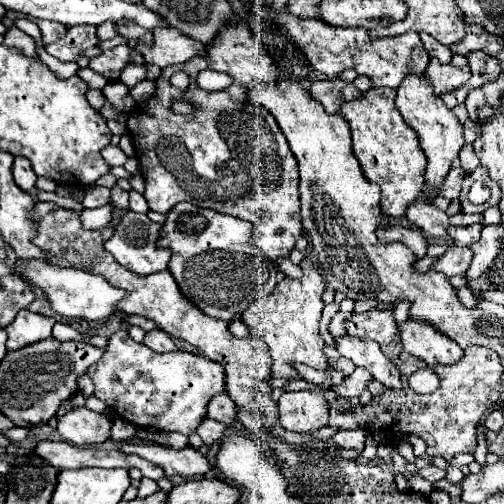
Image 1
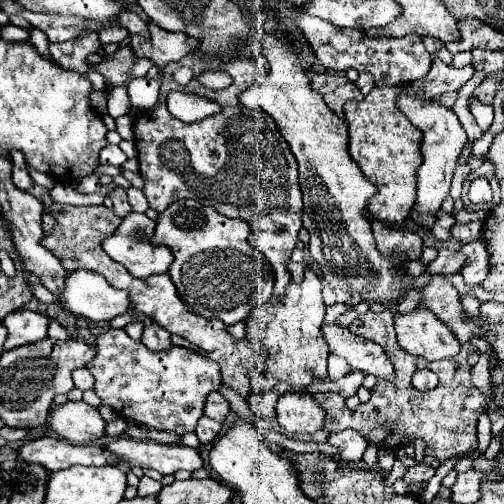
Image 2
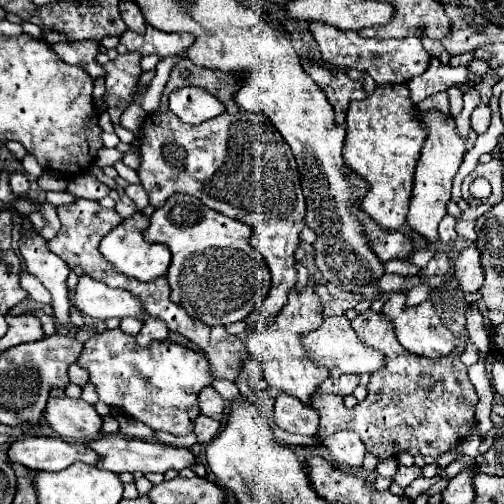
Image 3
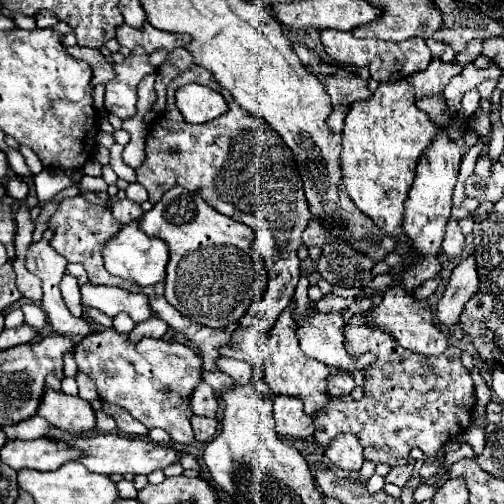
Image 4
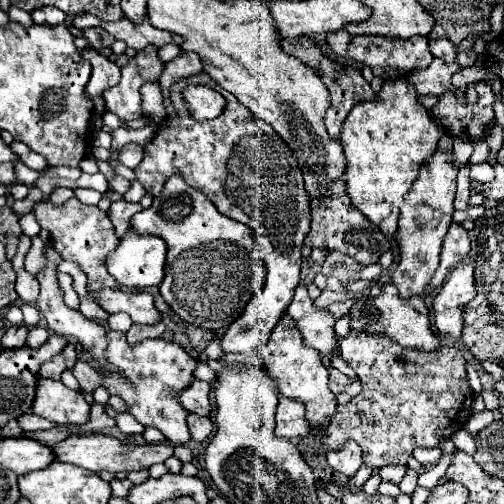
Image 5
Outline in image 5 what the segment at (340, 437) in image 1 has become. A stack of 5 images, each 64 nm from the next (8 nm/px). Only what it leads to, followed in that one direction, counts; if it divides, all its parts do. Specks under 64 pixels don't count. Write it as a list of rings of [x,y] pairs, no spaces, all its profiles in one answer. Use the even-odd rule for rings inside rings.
[[[348,440],[340,450],[330,450],[326,458],[328,464],[344,476],[354,476],[362,466],[362,450],[354,440]]]

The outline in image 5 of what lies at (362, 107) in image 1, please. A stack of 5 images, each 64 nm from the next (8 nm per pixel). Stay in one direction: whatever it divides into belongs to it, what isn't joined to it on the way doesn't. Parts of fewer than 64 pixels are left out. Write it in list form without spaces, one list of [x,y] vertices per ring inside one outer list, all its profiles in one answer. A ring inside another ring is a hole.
[[[400,78],[386,80],[372,102],[356,104],[342,124],[342,148],[346,156],[346,190],[352,204],[372,220],[384,236],[398,232],[402,200],[418,176],[420,164],[436,152],[442,128],[432,114],[418,104],[416,88]]]

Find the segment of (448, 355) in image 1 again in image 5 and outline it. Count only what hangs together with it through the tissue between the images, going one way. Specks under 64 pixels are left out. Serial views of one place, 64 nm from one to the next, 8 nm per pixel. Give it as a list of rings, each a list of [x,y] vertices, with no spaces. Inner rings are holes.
[[[388,284],[382,288],[382,294],[378,298],[362,298],[354,304],[352,312],[352,324],[350,328],[356,328],[360,332],[380,332],[390,336],[394,342],[398,342],[404,348],[416,348],[422,352],[432,352],[440,348],[440,338],[430,328],[430,314],[424,302],[424,296],[414,298],[400,298],[400,292],[394,284]]]

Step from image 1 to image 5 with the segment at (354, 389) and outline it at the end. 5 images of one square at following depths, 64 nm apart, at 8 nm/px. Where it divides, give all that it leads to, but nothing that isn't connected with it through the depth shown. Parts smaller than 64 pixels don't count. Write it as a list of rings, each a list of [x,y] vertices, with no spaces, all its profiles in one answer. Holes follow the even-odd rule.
[[[328,368],[328,372],[330,372],[330,382],[328,382],[328,386],[330,386],[330,390],[334,392],[334,394],[340,394],[340,392],[344,392],[346,390],[346,386],[350,384],[350,378],[346,378],[342,372],[338,372],[336,368]]]

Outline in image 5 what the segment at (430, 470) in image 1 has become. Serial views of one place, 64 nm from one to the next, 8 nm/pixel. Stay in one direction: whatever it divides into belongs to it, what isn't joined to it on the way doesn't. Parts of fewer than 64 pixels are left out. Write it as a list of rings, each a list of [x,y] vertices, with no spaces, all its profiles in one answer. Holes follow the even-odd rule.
[[[386,466],[386,468],[378,470],[378,472],[380,472],[382,480],[386,480],[386,482],[394,482],[394,484],[400,484],[402,478],[404,478],[404,474],[406,474],[406,470],[408,470],[408,466]]]

